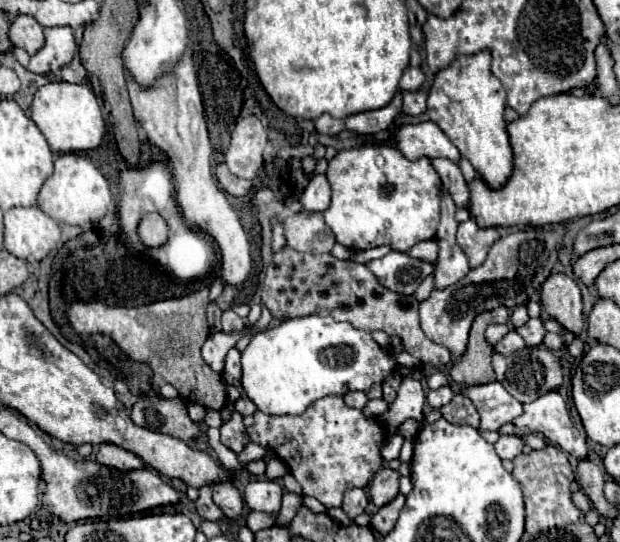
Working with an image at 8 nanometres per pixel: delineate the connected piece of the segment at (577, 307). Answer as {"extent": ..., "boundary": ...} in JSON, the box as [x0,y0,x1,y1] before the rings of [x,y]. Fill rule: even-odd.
{"extent":[540,274,586,336],"boundary":[[[552,274],[540,288],[542,308],[550,318],[556,318],[574,336],[586,332],[582,314],[582,294],[578,280],[568,274]]]}

